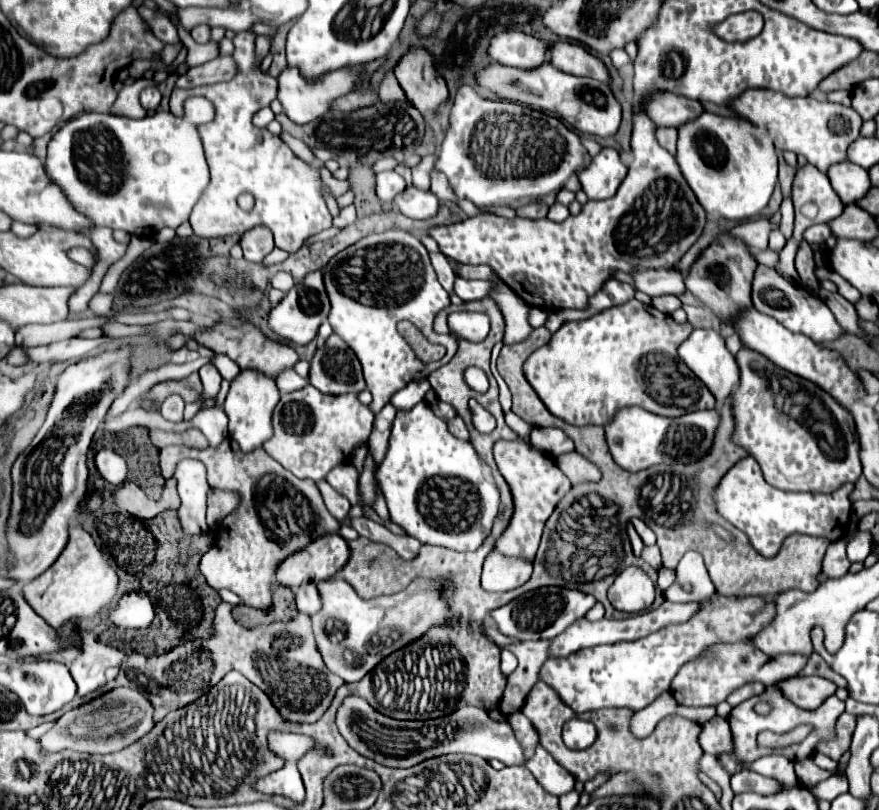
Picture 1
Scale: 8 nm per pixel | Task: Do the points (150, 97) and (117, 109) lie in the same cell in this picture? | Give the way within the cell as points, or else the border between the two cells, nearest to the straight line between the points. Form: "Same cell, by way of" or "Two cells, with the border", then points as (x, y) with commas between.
Two cells, with the border (148, 111), (146, 111), (143, 108), (143, 106), (141, 106), (140, 93), (145, 88), (159, 87)

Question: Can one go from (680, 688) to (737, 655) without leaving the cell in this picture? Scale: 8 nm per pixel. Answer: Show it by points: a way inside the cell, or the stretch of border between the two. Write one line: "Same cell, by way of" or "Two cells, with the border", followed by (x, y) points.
Same cell, by way of (683, 691), (721, 676)

